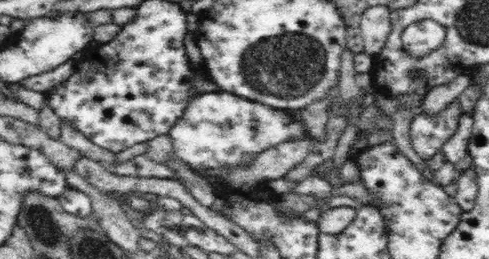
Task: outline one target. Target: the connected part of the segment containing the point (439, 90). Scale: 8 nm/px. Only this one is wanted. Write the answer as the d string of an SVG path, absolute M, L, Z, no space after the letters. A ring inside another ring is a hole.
M456 76L449 84L434 85L423 96L421 111L428 116L437 116L448 104L455 101L461 92L471 84L471 76Z

